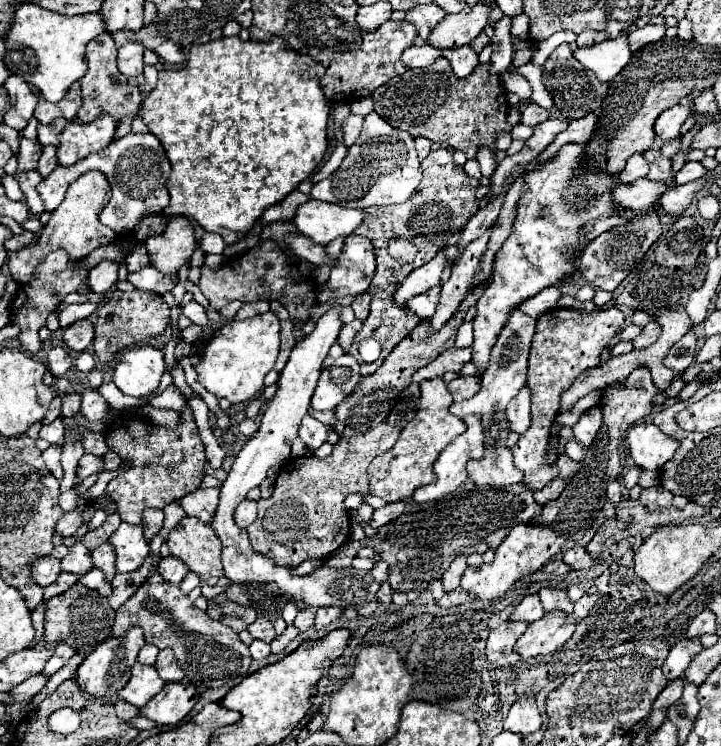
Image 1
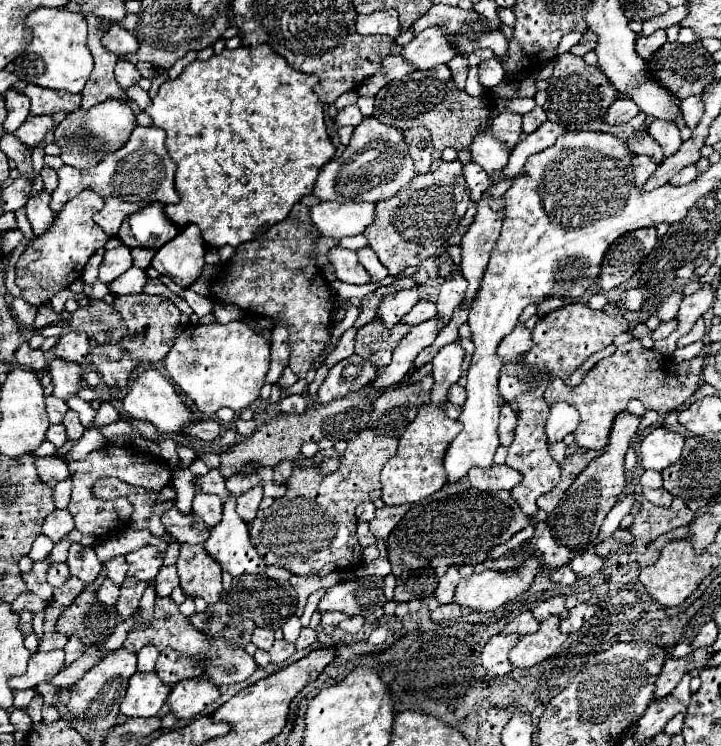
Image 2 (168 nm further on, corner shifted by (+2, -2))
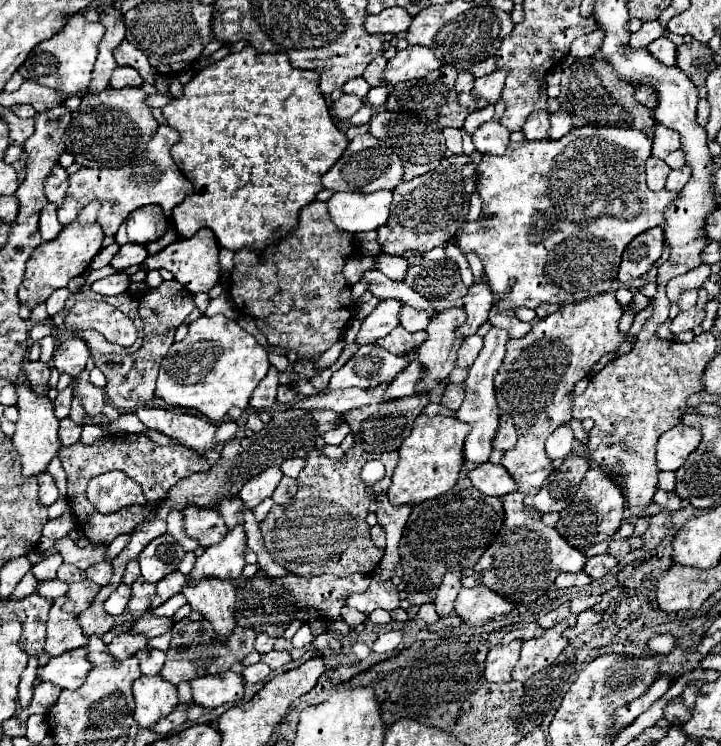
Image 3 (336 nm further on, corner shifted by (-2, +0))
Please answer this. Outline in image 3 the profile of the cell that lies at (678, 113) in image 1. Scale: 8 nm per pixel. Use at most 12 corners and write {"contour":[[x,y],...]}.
{"contour":[[655,126],[653,150],[657,158],[665,158],[681,148],[679,132]]}

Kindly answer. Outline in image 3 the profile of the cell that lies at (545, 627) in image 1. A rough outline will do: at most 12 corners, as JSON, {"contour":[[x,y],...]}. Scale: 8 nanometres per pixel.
{"contour":[[567,620],[525,640],[513,680],[553,664],[567,646]]}

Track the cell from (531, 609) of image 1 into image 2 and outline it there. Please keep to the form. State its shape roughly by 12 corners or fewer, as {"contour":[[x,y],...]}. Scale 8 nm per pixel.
{"contour":[[531,612],[511,620],[501,634],[535,634],[539,622]]}

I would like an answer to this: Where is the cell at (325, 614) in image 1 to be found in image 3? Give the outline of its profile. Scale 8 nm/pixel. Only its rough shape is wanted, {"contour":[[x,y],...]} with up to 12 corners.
{"contour":[[343,608],[343,622],[355,628],[365,620],[359,610]]}

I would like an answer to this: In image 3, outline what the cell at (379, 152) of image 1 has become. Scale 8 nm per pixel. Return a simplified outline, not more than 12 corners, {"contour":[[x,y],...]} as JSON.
{"contour":[[355,136],[321,178],[333,192],[395,190],[399,154]]}

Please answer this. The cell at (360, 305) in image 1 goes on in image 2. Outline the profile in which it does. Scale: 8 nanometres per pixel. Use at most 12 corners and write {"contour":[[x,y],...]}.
{"contour":[[367,294],[355,328],[369,324],[375,318],[381,294]]}

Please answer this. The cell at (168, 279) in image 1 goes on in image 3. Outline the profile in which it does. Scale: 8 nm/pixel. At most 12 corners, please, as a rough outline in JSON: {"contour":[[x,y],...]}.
{"contour":[[125,272],[93,282],[91,290],[101,296],[123,294],[131,284]]}

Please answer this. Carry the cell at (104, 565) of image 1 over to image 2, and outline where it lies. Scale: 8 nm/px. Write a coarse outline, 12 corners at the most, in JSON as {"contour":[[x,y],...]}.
{"contour":[[125,556],[105,562],[107,576],[117,586],[127,576]]}

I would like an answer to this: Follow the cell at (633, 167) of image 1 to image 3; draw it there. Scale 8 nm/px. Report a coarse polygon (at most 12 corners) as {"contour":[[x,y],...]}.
{"contour":[[649,156],[645,164],[649,190],[663,190],[671,168]]}

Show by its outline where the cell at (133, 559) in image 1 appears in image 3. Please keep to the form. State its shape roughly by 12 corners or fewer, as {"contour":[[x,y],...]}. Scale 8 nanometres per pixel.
{"contour":[[173,536],[149,542],[137,558],[141,576],[159,582],[185,550]]}

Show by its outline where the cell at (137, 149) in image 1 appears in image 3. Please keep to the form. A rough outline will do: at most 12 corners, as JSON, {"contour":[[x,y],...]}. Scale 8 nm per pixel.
{"contour":[[161,124],[131,166],[79,168],[59,222],[93,198],[115,236],[137,208],[167,216],[193,190],[169,150],[179,134]]}

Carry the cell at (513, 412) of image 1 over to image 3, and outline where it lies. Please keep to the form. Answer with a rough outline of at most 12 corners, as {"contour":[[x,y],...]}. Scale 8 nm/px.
{"contour":[[501,414],[499,432],[493,446],[497,450],[513,448],[517,432],[513,418]]}

